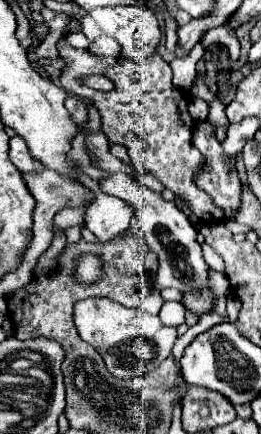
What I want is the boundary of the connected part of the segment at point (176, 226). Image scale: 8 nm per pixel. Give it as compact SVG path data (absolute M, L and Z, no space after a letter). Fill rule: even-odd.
M111 175L105 181L101 181L101 189L107 195L115 195L127 201L135 209L135 219L139 221L139 227L147 237L147 245L159 257L157 285L179 289L183 295L183 307L195 313L197 317L209 313L217 303L217 295L213 295L209 289L209 265L203 259L201 245L197 243L197 231L189 223L187 215L181 209L177 209L175 203L165 201L161 195L149 189L143 189L139 181L131 175Z

